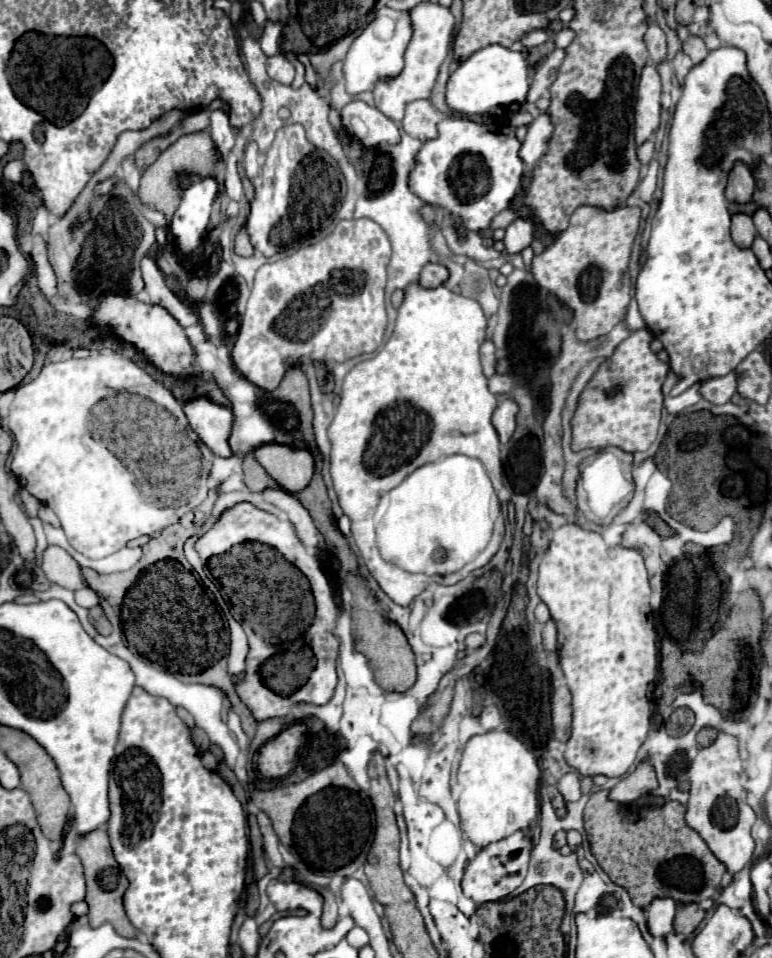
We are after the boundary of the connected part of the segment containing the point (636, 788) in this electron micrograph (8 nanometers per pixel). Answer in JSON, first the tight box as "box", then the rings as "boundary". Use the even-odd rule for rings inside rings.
{"box":[608,758,658,804],"boundary":[[[644,758],[632,774],[628,774],[616,786],[610,788],[608,798],[616,800],[620,804],[630,804],[630,802],[636,802],[640,796],[644,796],[656,788],[658,788],[658,782],[656,782],[654,766],[652,766],[650,758]]]}

